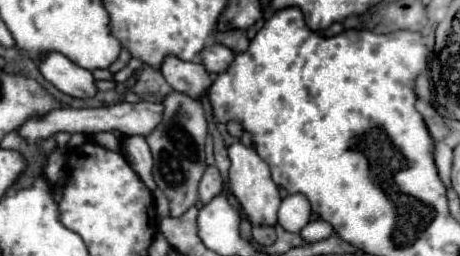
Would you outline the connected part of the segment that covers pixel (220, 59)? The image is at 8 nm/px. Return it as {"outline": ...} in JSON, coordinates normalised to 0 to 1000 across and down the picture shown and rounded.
{"outline":[[[463,172],[463,180],[441,188],[441,203],[433,219],[437,219],[437,250],[446,258],[446,273],[454,273],[459,289],[476,289],[476,281],[493,273],[493,258],[507,242],[511,211],[493,180]]]}

